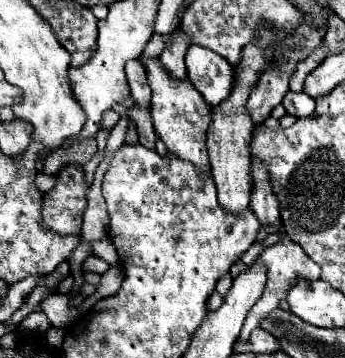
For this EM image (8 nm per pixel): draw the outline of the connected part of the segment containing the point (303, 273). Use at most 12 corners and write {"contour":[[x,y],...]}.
{"contour":[[285,231],[259,255],[267,285],[241,329],[247,339],[297,279],[321,267]]}

